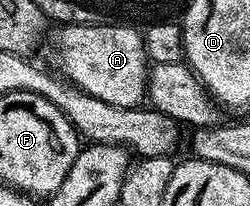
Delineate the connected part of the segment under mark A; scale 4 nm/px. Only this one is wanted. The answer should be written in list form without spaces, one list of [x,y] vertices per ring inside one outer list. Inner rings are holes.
[[[113,22],[63,24],[53,30],[48,36],[53,67],[79,91],[121,108],[139,107],[147,99],[146,79],[150,77],[151,65],[146,59],[146,41],[141,31]]]

